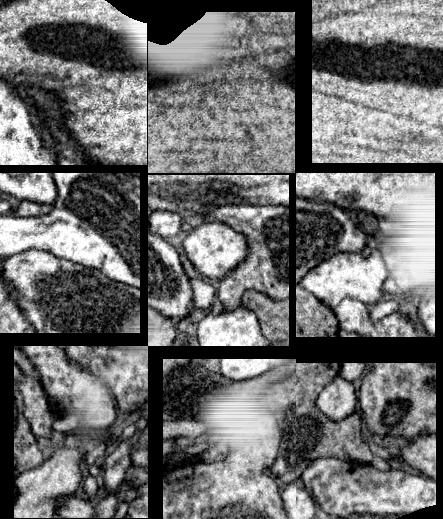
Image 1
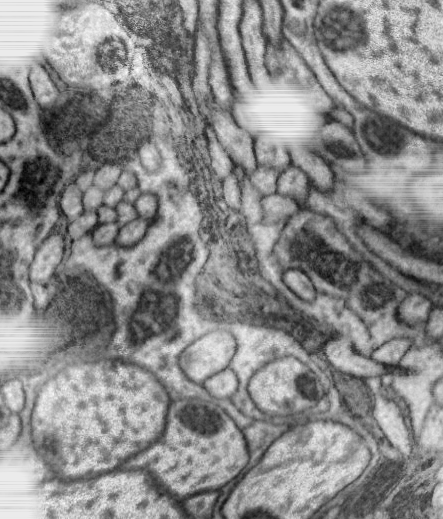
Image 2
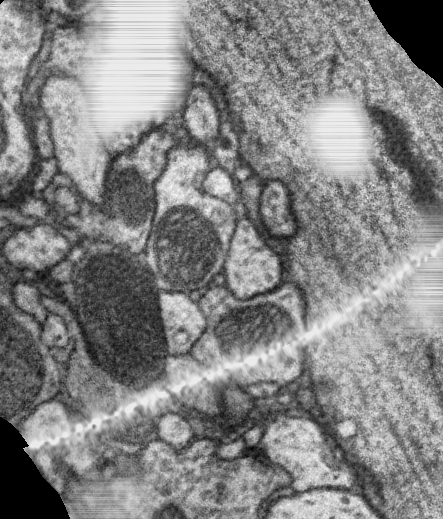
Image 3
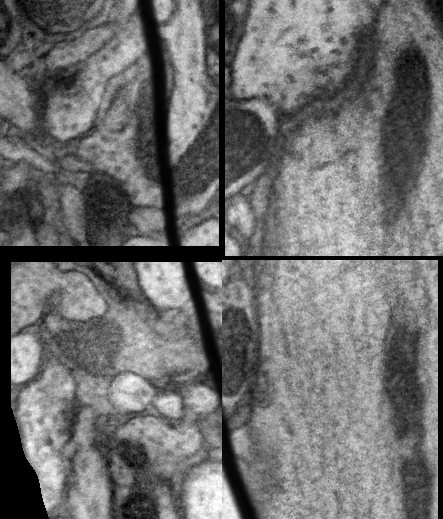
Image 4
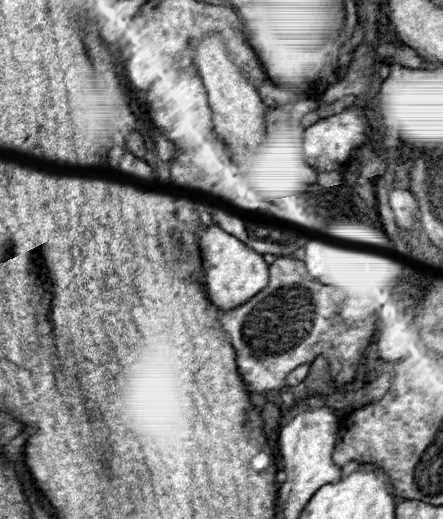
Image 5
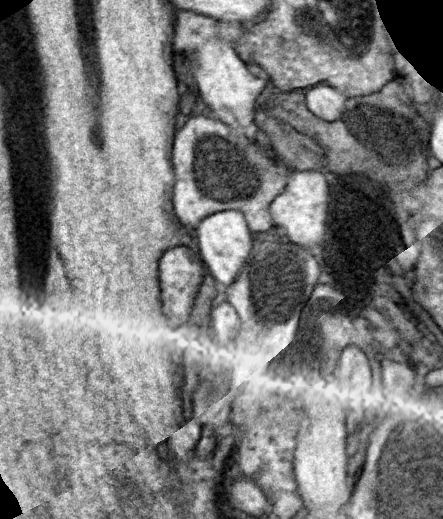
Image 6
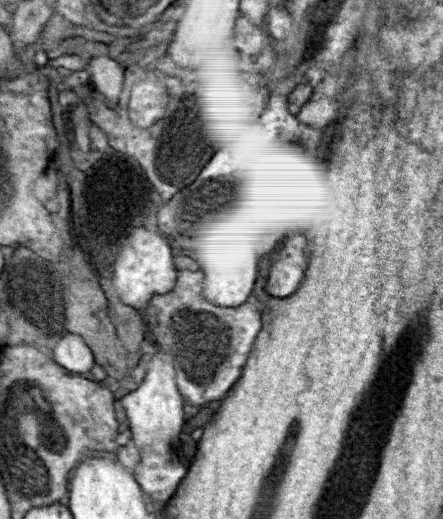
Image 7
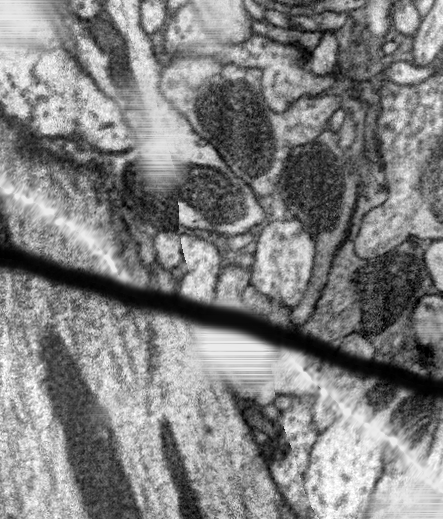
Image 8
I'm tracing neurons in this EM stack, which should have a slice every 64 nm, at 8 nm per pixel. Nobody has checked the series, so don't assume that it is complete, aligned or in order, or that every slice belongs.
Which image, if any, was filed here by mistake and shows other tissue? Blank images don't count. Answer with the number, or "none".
2

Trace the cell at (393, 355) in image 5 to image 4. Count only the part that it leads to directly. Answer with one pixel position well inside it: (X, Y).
(130, 394)

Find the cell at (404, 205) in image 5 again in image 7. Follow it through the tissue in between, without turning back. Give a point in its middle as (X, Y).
(43, 188)

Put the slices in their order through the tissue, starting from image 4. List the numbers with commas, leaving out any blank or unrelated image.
4, 1, 8, 7, 6, 3, 5

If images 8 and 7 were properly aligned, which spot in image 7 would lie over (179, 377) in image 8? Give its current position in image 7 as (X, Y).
(281, 383)

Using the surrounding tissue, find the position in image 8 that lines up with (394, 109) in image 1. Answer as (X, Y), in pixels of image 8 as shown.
(142, 450)

